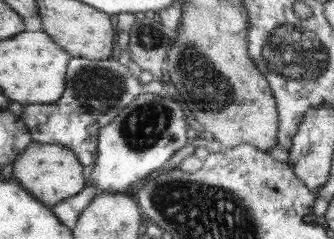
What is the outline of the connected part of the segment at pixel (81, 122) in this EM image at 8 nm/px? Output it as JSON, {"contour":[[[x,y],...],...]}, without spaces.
{"contour":[[[72,56],[67,69],[67,86],[62,99],[53,105],[34,104],[23,109],[21,119],[31,131],[33,141],[71,148],[84,166],[95,165],[99,158],[99,135],[103,127],[144,91],[130,69],[112,58],[93,60]]]}

